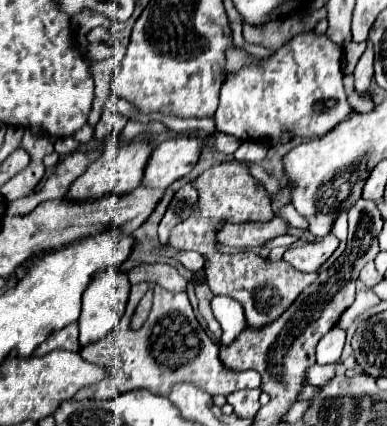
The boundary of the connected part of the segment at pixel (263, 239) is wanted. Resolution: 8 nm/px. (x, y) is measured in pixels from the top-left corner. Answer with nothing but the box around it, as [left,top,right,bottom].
[217,217,289,249]

